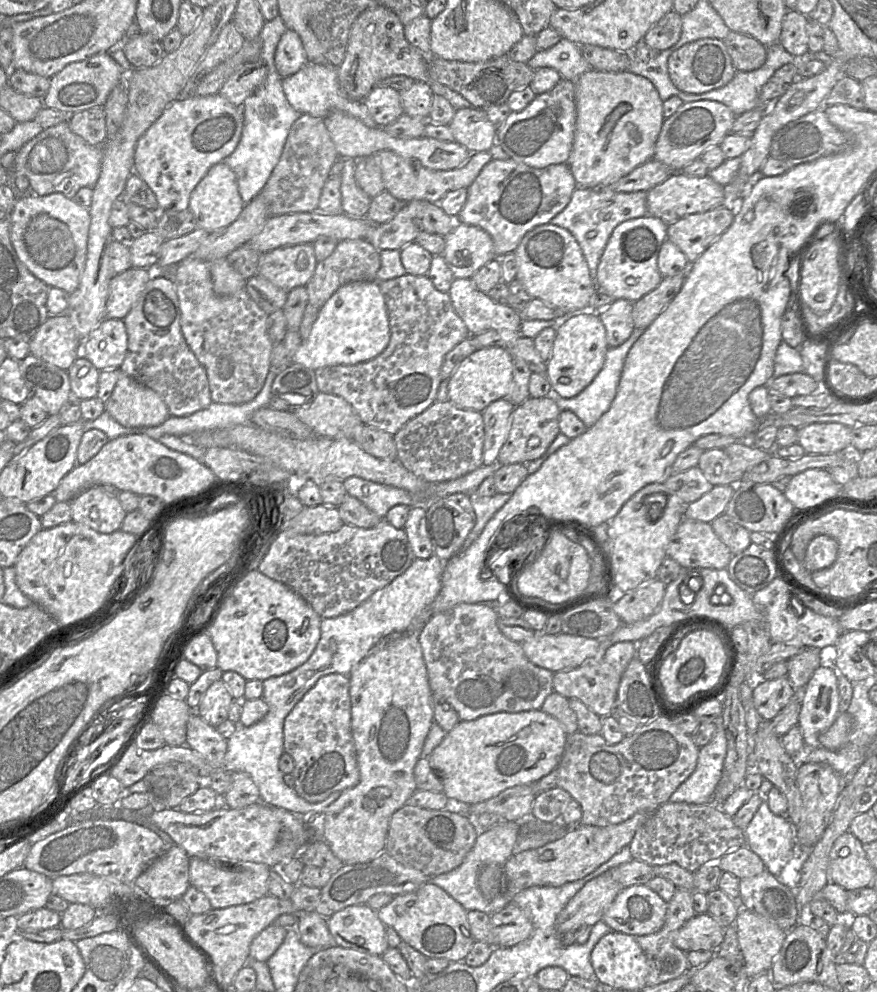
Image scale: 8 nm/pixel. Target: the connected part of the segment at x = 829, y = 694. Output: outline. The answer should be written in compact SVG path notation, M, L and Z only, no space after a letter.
M820 665L800 693L798 719L806 748L819 747L819 736L827 731L839 713L839 673L833 666Z

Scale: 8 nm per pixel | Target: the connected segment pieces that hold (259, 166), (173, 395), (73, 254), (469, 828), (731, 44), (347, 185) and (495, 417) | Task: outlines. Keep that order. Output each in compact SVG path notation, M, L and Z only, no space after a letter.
M280 15L270 21L265 21L260 33L262 41L260 60L266 65L267 75L258 89L245 99L242 106L243 129L241 139L234 152L222 161L236 174L238 190L245 204L250 203L266 185L279 162L289 130L301 115L288 102L282 88L282 77L275 67L276 48L286 30Z
M153 274L123 321L128 349L120 366L122 373L158 393L170 416L188 416L211 404L206 370L187 345L181 331L179 300L171 277Z
M63 194L21 195L12 211L10 239L18 258L34 276L49 288L59 288L71 294L78 288L84 270L90 223L89 208L78 205Z
M405 804L390 819L385 851L400 864L434 877L447 873L462 863L474 846L479 831L465 813Z
M730 31L722 41L736 71L756 70L766 61L767 47L751 36Z
M343 159L341 178L342 212L350 217L366 218L371 199L356 183L355 159Z
M502 398L492 402L483 410L483 465L491 465L497 462L499 451L508 436L511 415L515 407L507 398Z

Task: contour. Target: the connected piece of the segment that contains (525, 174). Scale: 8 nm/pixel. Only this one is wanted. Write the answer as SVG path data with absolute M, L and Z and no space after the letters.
M512 158L491 159L468 187L466 203L455 219L488 232L494 242L496 257L501 258L515 252L528 232L537 226L551 223L569 204L577 187L568 163L539 169Z

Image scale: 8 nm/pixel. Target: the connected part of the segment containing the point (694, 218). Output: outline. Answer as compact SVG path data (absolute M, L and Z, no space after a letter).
M732 205L691 214L667 226L667 240L675 244L693 263L730 227L733 220Z

